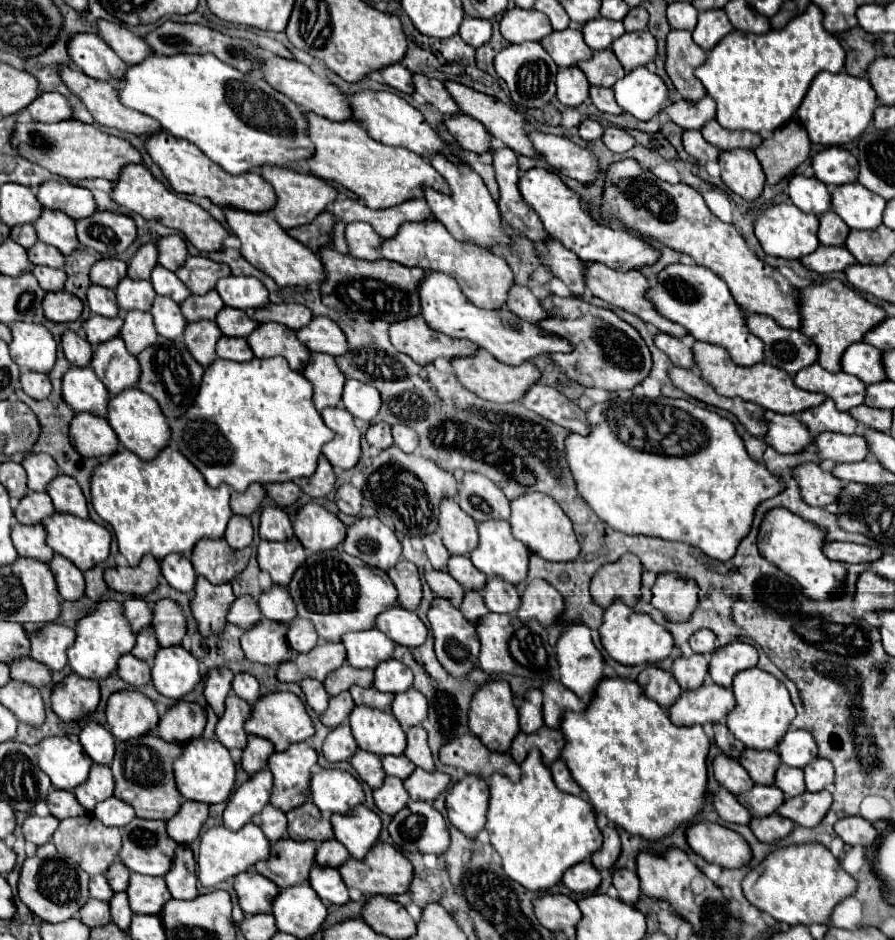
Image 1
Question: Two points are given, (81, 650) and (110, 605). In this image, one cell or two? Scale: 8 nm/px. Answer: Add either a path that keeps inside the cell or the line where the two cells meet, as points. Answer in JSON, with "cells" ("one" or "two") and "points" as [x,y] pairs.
{"cells":"one","points":[[98,652],[103,614]]}

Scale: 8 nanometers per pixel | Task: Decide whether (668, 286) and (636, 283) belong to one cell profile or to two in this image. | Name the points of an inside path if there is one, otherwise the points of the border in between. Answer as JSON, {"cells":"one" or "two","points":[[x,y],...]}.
{"cells":"two","points":[[653,283],[652,288],[648,289],[647,298],[655,305],[657,312],[661,316],[686,328],[689,331],[689,338]]}

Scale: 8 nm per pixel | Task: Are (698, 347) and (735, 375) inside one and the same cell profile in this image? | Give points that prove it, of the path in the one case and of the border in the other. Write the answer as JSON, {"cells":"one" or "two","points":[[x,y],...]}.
{"cells":"one","points":[[709,367]]}

